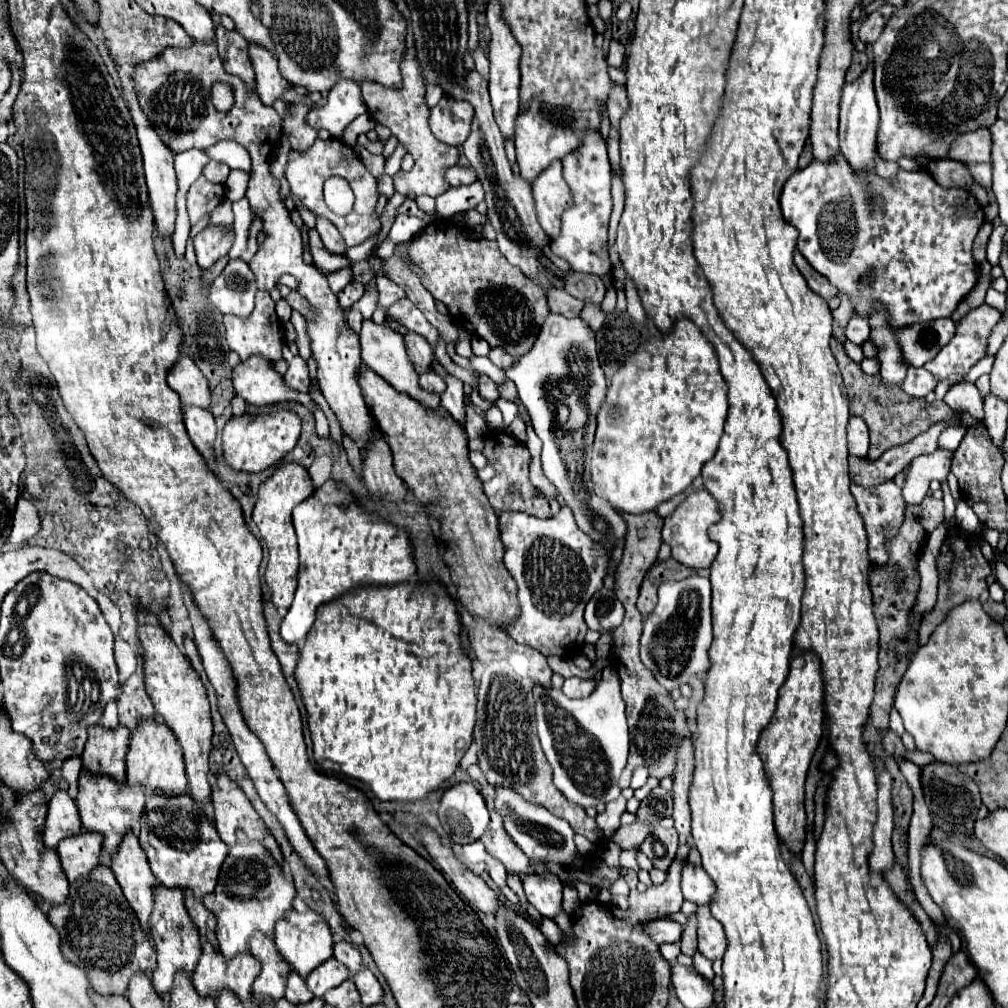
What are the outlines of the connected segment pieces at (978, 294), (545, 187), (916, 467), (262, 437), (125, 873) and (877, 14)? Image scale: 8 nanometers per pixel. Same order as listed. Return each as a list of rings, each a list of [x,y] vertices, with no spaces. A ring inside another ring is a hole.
[[[990,274],[979,277],[978,284],[976,284],[964,300],[960,302],[955,310],[955,322],[959,322],[960,318],[963,318],[970,310],[984,303],[987,290],[990,287],[990,282]]]
[[[560,160],[552,162],[548,170],[540,172],[540,178],[536,178],[536,182],[532,182],[530,186],[536,202],[538,222],[550,238],[556,238],[560,234],[562,212],[572,204],[570,190],[562,178]]]
[[[938,448],[934,454],[916,456],[910,464],[906,484],[902,488],[902,496],[908,504],[920,504],[922,498],[928,496],[930,480],[944,480],[950,472],[950,460],[954,452]]]
[[[278,410],[268,414],[240,414],[232,416],[222,432],[222,450],[224,460],[234,470],[244,472],[262,472],[274,466],[286,452],[290,452],[300,438],[300,418],[296,412]]]
[[[128,830],[120,842],[120,850],[110,858],[110,868],[122,886],[128,904],[134,908],[142,928],[150,934],[150,912],[154,906],[152,888],[158,884],[156,876],[148,866],[148,858],[138,844],[138,832]]]
[[[884,4],[884,6],[880,6],[878,10],[874,10],[874,12],[862,22],[862,26],[860,26],[860,30],[858,30],[858,40],[860,40],[862,44],[872,44],[872,42],[876,42],[876,38],[880,36],[884,24],[888,22],[888,18],[892,16],[894,10],[896,10],[896,8],[890,6],[890,4]]]

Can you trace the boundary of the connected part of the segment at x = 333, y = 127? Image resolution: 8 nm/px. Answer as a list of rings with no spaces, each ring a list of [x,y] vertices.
[[[340,80],[328,92],[326,104],[322,108],[310,110],[308,124],[316,130],[326,128],[332,138],[341,140],[343,130],[364,112],[366,106],[362,102],[360,86],[350,80]]]

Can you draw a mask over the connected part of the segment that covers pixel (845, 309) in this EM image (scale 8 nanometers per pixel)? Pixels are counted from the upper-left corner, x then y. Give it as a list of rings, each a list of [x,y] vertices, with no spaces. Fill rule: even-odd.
[[[840,300],[840,308],[838,310],[832,310],[832,314],[834,314],[834,320],[836,322],[840,322],[842,324],[842,328],[848,324],[848,320],[852,318],[852,310],[850,310],[850,304],[848,304],[848,300]]]

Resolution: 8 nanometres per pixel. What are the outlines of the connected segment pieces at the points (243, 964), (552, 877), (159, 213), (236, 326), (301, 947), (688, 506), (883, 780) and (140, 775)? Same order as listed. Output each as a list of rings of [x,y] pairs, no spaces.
[[[202,942],[202,956],[192,972],[192,982],[202,996],[216,998],[220,990],[230,988],[242,1002],[248,1002],[256,974],[260,974],[260,962],[252,958],[250,950],[236,954],[236,958],[224,958],[208,942]]]
[[[522,874],[522,886],[526,892],[528,902],[548,918],[554,918],[554,914],[562,908],[562,882],[556,874]]]
[[[114,62],[118,74],[120,74],[120,82],[122,82],[122,90],[126,94],[126,102],[132,114],[132,122],[136,126],[136,134],[138,134],[138,142],[140,142],[140,150],[142,150],[142,158],[144,158],[144,172],[146,172],[146,184],[148,184],[148,194],[150,194],[150,204],[152,204],[152,212],[156,218],[156,232],[160,236],[172,236],[174,232],[174,220],[176,220],[176,172],[174,172],[174,154],[172,150],[168,150],[168,146],[164,146],[164,142],[160,142],[160,136],[156,134],[156,130],[152,130],[152,124],[148,122],[148,118],[144,118],[144,112],[138,106],[138,94],[136,94],[136,86],[130,80],[130,76],[126,76],[120,66]]]
[[[258,290],[256,292],[256,306],[248,318],[238,318],[238,316],[224,316],[224,326],[226,326],[226,340],[228,346],[238,352],[240,360],[246,360],[252,354],[262,354],[270,362],[278,362],[282,358],[282,346],[284,340],[280,336],[280,320],[274,312],[274,302],[268,292]]]
[[[294,908],[288,910],[288,914],[284,914],[284,918],[280,922],[276,922],[276,948],[280,950],[280,954],[284,956],[284,960],[290,964],[292,970],[296,970],[300,976],[306,976],[308,972],[312,972],[318,964],[326,962],[332,956],[332,932],[326,924],[326,920],[316,914],[314,910],[308,912],[298,912]]]
[[[704,488],[698,492],[692,492],[682,504],[678,504],[678,508],[672,514],[668,514],[664,518],[662,540],[666,544],[670,544],[672,558],[692,570],[706,570],[718,554],[718,546],[716,546],[716,542],[712,542],[708,538],[706,530],[710,524],[714,524],[718,520],[720,520],[720,512],[718,512],[716,500]]]
[[[882,762],[878,764],[878,820],[874,826],[874,850],[870,856],[870,866],[876,872],[884,872],[892,868],[894,864],[894,852],[892,852],[892,830],[894,830],[894,810],[892,810],[892,778],[882,768]]]
[[[140,722],[130,736],[130,746],[126,754],[126,782],[142,784],[148,790],[160,788],[164,794],[182,794],[186,790],[186,770],[184,758],[180,754],[180,744],[172,738],[172,730],[164,722]]]

